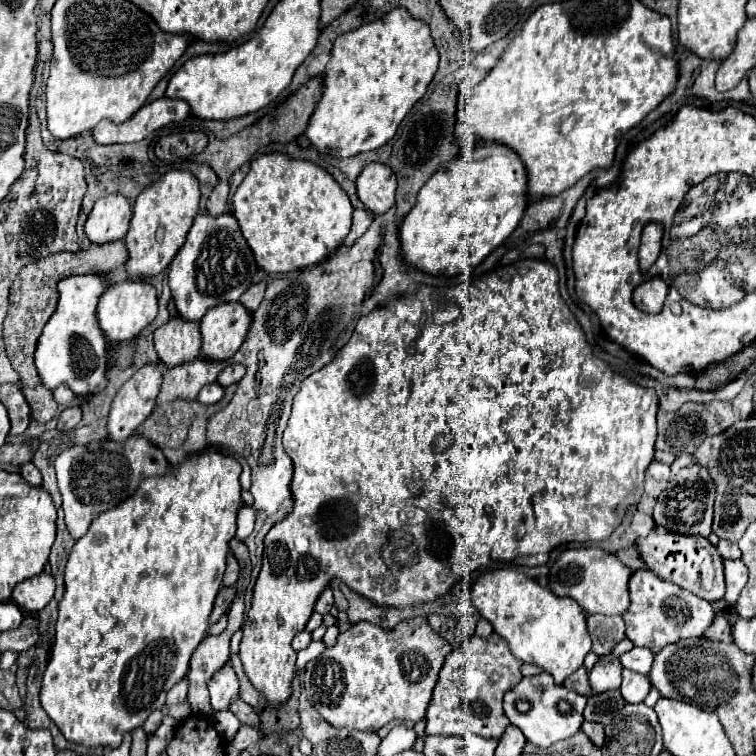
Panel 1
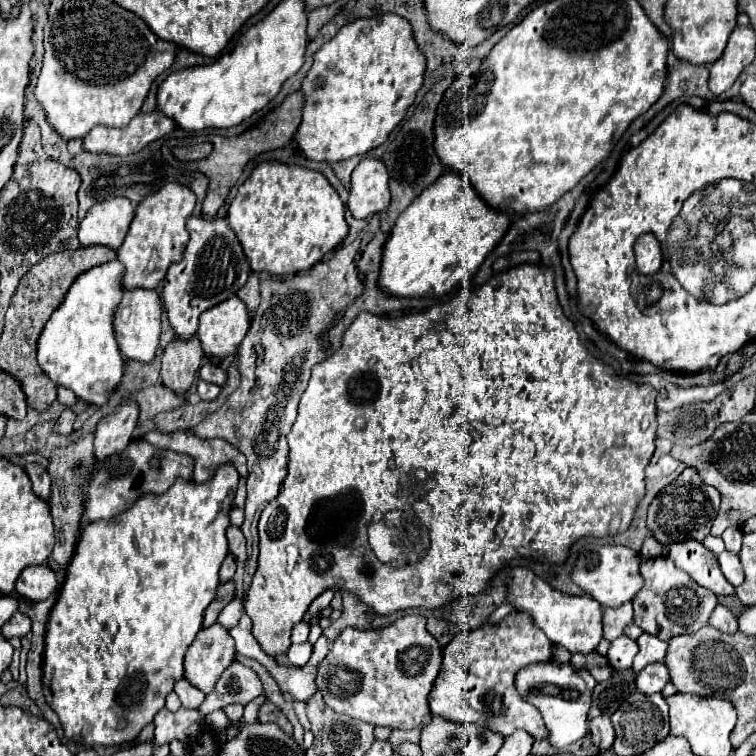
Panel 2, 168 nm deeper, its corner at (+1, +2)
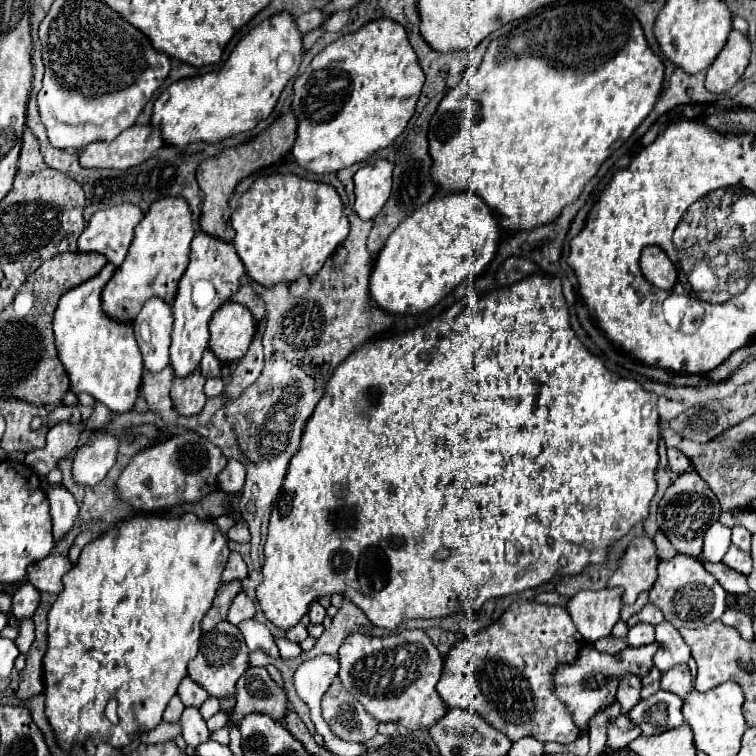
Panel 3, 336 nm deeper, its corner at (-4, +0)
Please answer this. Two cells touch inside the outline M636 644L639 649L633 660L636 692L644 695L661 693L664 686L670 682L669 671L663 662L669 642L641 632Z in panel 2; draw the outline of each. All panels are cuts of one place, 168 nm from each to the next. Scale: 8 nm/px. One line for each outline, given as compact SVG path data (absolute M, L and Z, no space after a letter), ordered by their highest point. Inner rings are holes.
M641 632L637 637L636 644L638 644L639 650L633 660L633 670L638 672L646 665L663 662L669 642L659 640L658 637L650 633Z
M657 662L635 672L634 680L636 692L653 695L661 693L664 686L670 682L670 675L664 662Z

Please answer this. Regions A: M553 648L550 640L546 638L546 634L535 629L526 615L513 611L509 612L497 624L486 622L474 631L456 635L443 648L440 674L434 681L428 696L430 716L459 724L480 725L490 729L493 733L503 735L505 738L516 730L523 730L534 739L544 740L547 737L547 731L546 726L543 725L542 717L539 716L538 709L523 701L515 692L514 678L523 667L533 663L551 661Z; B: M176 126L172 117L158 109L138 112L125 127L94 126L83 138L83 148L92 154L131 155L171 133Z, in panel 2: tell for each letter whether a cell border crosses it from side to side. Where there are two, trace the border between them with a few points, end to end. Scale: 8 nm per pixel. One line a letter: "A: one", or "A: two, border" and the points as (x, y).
A: one
B: one

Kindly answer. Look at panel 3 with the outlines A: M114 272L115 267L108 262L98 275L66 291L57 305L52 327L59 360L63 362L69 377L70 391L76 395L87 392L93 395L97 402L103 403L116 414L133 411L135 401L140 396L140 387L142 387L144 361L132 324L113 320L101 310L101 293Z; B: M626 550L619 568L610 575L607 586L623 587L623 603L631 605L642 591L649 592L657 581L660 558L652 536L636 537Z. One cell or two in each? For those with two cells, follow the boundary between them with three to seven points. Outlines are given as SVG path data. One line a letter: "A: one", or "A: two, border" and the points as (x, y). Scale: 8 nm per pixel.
A: one
B: one

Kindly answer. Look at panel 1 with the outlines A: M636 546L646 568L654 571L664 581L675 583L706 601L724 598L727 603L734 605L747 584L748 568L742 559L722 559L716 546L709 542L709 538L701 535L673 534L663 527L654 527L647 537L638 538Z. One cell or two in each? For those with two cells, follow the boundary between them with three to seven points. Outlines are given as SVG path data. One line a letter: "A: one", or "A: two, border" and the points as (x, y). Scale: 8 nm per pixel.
A: two, border (723, 559), (723, 578), (724, 597)

